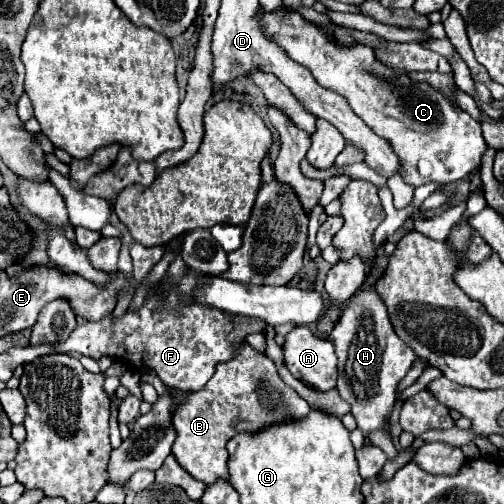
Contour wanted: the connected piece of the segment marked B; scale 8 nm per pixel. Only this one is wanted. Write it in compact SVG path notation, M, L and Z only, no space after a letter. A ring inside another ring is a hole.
M246 342L238 344L234 350L234 358L218 364L208 386L202 390L182 392L170 388L174 394L182 394L182 400L172 412L172 424L176 428L172 454L186 472L204 484L212 484L216 478L228 480L226 442L234 434L242 430L256 432L274 422L300 418L310 410L310 404L280 380L274 362L266 354Z

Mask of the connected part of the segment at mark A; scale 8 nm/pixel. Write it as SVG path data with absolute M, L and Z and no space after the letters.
M294 326L286 338L284 338L284 360L288 370L294 374L294 378L302 380L304 384L316 388L316 390L332 390L336 388L336 354L334 346L328 338L322 338L314 334L308 326Z

